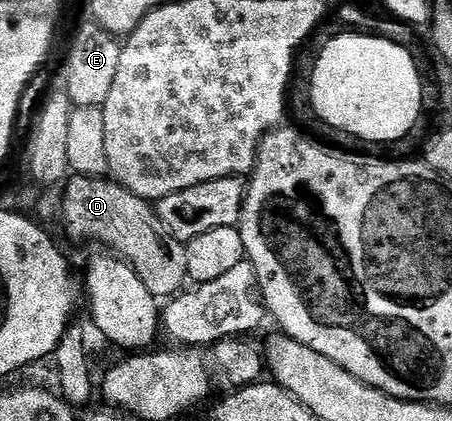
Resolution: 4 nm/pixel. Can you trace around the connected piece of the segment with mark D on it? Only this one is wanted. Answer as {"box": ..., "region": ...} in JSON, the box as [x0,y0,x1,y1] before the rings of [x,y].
{"box":[59,176,189,300],"region":[[[73,176],[64,183],[63,190],[65,192],[60,195],[59,221],[75,241],[90,238],[93,242],[102,242],[105,245],[102,247],[124,258],[135,268],[147,292],[151,292],[151,296],[158,300],[168,300],[186,289],[189,278],[186,243],[167,232],[159,220],[154,203],[135,196],[108,177]]]}

